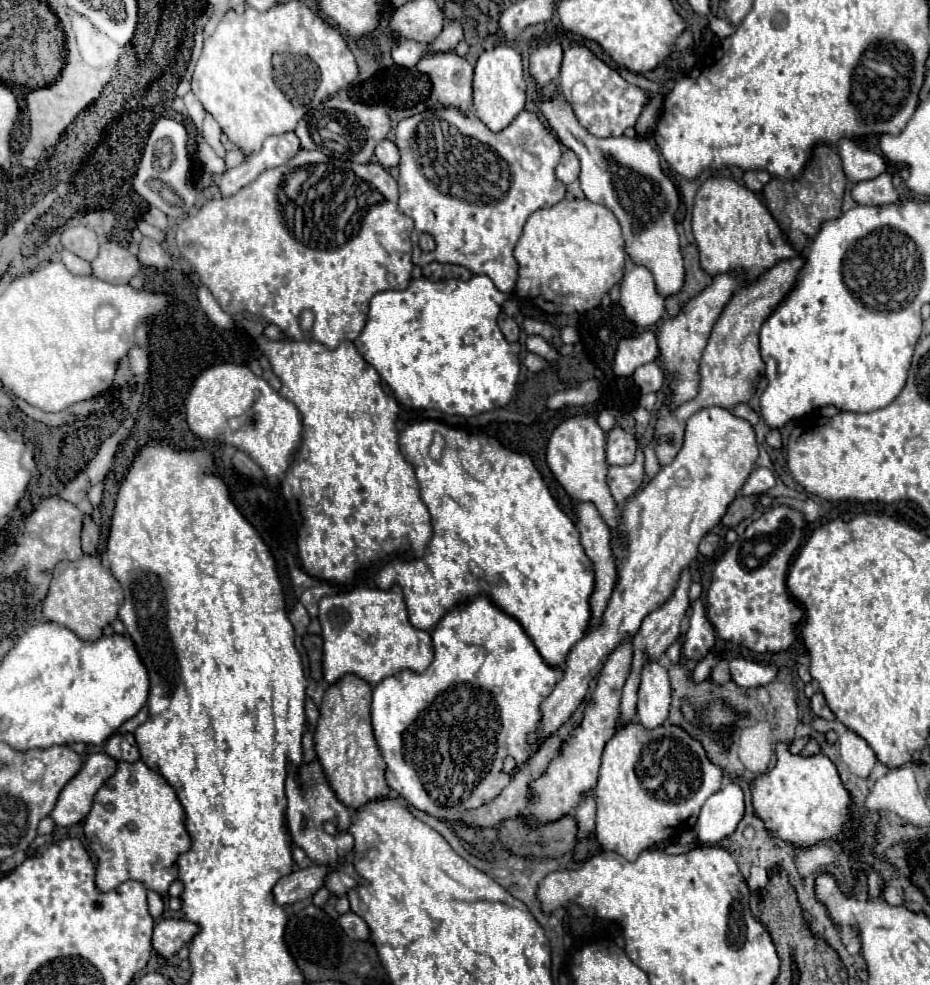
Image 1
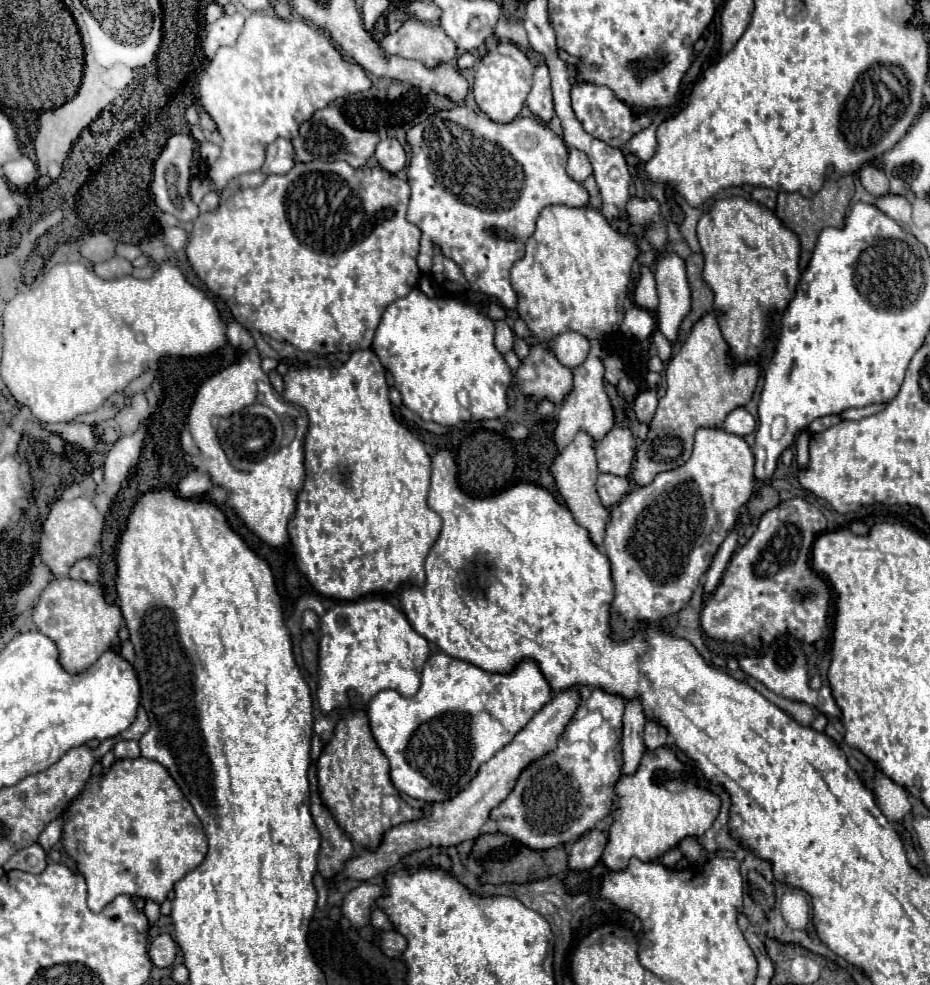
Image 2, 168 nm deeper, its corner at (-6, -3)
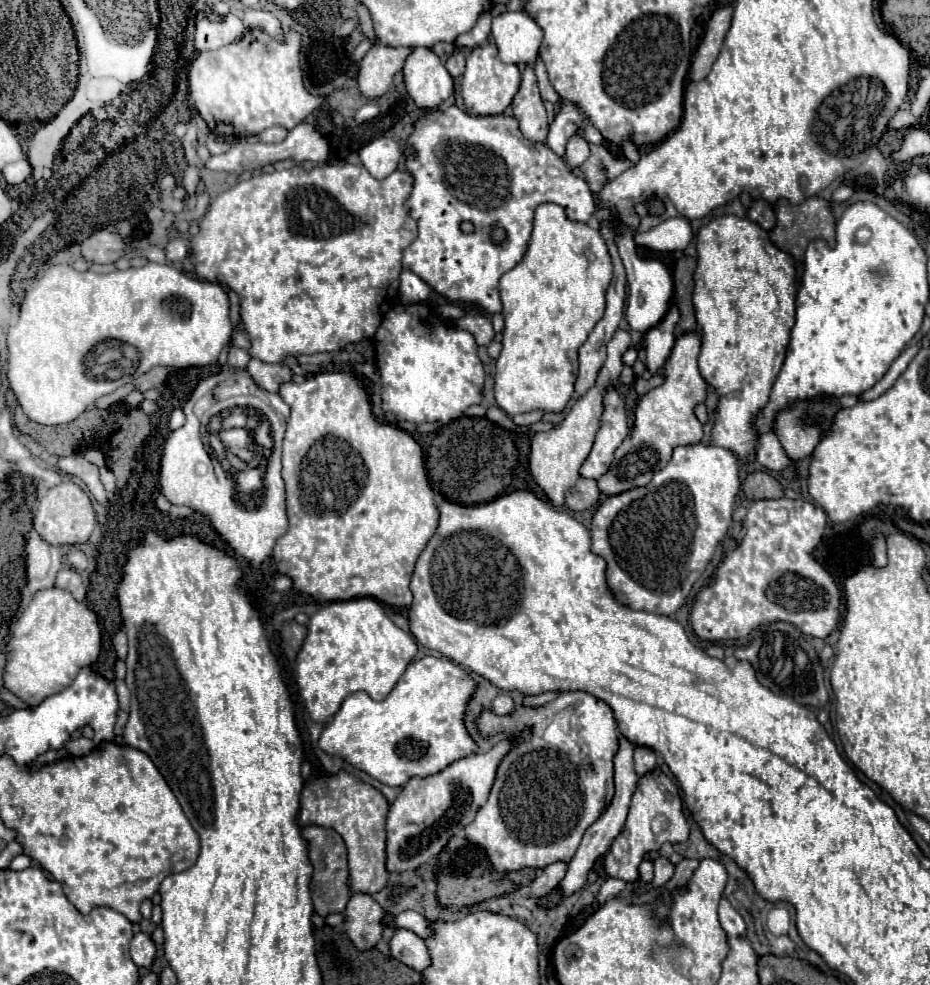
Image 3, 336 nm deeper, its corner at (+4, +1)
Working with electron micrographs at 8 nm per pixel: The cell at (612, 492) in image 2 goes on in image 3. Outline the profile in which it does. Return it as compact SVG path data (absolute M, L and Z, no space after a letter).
M578 478L578 482L574 484L574 488L568 488L564 506L568 510L580 512L580 510L592 508L598 500L600 500L600 490L598 490L596 482L588 480L588 478Z

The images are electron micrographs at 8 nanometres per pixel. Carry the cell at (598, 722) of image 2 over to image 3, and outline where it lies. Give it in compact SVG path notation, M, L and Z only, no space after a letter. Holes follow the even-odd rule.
M560 692L552 702L538 708L518 708L510 716L496 716L490 710L482 710L476 728L480 736L490 738L494 734L510 736L512 750L502 758L492 792L482 808L478 808L472 824L464 828L466 838L478 844L496 872L516 872L518 868L546 868L554 862L570 862L580 846L580 840L606 810L614 792L614 754L618 752L618 724L610 706L588 692ZM530 730L530 738L524 740L522 732ZM510 782L510 788L508 788Z

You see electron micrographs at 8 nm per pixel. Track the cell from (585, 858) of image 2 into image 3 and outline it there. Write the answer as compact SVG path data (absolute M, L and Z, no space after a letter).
M556 862L556 864L550 864L548 868L536 872L536 878L534 878L532 886L530 886L528 896L530 898L542 898L542 896L550 894L558 886L558 882L564 878L566 868L568 868L566 862Z

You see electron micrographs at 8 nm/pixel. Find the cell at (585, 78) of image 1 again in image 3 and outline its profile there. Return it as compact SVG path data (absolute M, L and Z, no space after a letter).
M562 102L548 132L546 144L550 146L550 150L558 156L564 156L566 142L570 140L570 136L574 136L574 132L578 132L582 122L584 122L584 114L578 110L578 106L572 102Z

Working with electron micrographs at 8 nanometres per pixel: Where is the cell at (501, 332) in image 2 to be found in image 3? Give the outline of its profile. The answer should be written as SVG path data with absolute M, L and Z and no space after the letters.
M466 314L466 316L458 318L458 320L454 320L452 324L458 330L468 330L474 336L476 344L480 344L480 346L488 346L492 342L492 338L494 338L492 322L482 314Z

